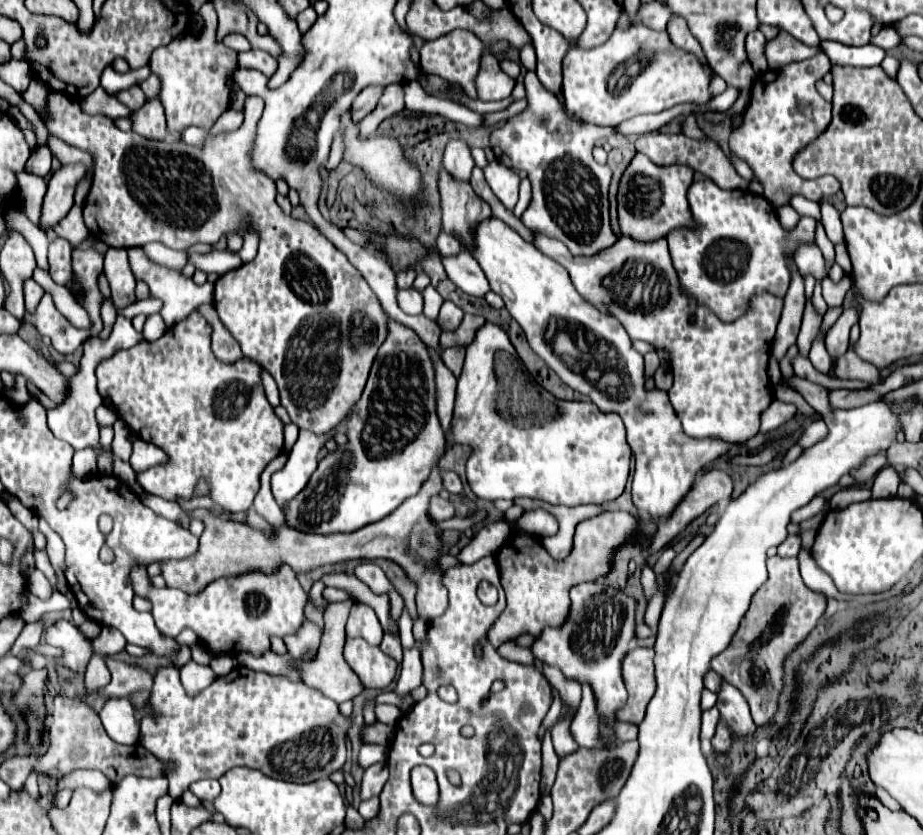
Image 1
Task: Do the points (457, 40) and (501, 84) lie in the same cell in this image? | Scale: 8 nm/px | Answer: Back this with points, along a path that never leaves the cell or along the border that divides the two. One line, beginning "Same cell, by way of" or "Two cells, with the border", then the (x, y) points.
Two cells, with the border (477, 98), (476, 88), (474, 88), (474, 80), (477, 76), (477, 73), (479, 72), (481, 55), (483, 55), (485, 51), (489, 50)

